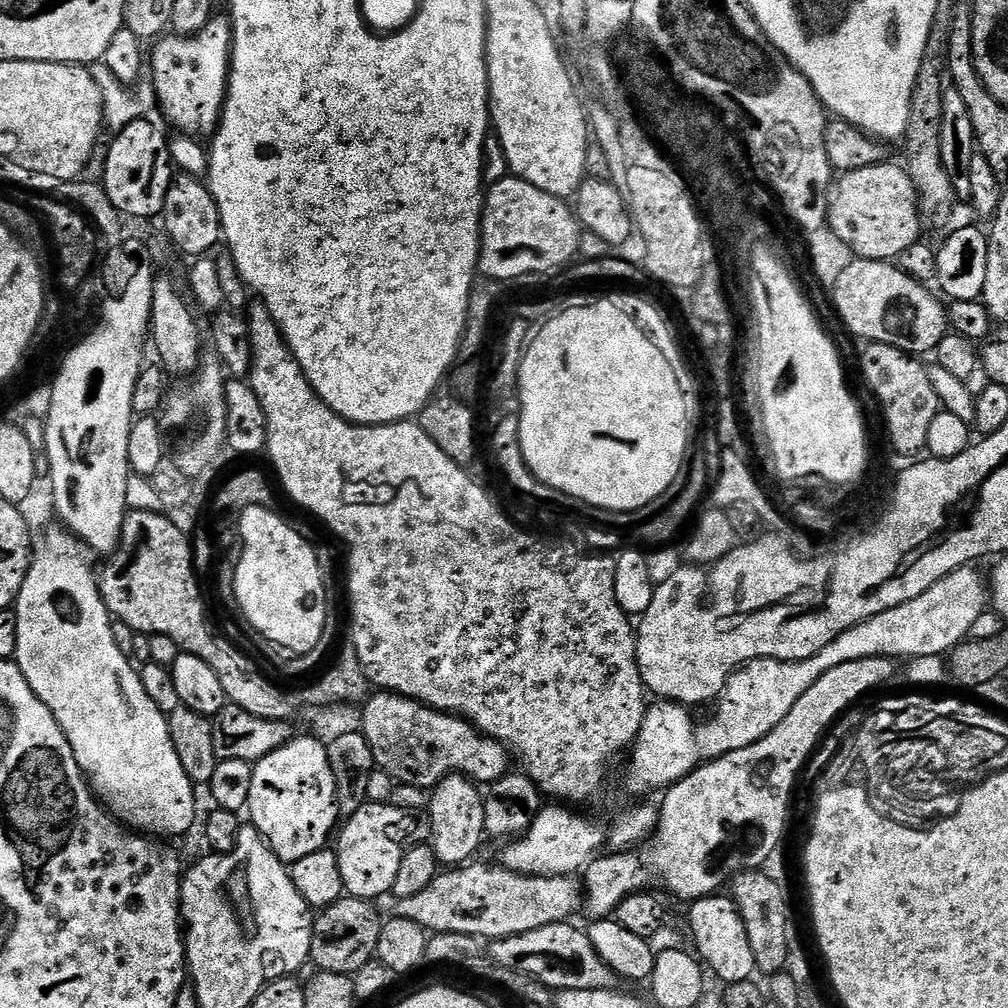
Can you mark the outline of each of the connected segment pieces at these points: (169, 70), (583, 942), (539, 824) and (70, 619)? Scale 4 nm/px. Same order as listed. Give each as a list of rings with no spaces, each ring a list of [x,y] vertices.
[[[213,15],[212,21],[193,36],[168,34],[157,39],[156,49],[150,52],[150,83],[156,91],[155,103],[176,127],[175,131],[185,136],[211,137],[224,113],[228,69],[232,66],[232,25],[227,15],[220,15]]]
[[[575,923],[551,924],[538,926],[538,930],[526,930],[526,934],[514,934],[501,940],[493,940],[490,944],[490,960],[493,965],[501,964],[510,970],[524,972],[534,976],[544,985],[553,990],[612,990],[617,987],[618,977],[602,958],[598,958],[598,950],[590,942],[587,931],[583,927],[575,928]]]
[[[541,807],[532,827],[523,836],[503,845],[503,867],[507,871],[526,872],[534,876],[576,874],[601,851],[606,840],[605,825],[603,828],[598,821],[580,812],[571,812],[568,809],[571,807],[552,807],[556,808]]]
[[[59,530],[52,532],[44,541],[39,541],[32,557],[32,564],[28,568],[26,578],[22,582],[22,590],[16,596],[14,611],[18,618],[18,646],[14,662],[22,670],[26,682],[42,698],[42,702],[54,714],[58,726],[66,734],[70,746],[74,750],[74,758],[78,762],[81,772],[84,773],[93,793],[98,797],[101,805],[111,812],[121,824],[140,834],[147,834],[152,838],[168,838],[164,836],[184,836],[192,828],[192,823],[196,820],[196,792],[192,780],[182,770],[182,762],[178,762],[178,750],[174,750],[174,742],[170,738],[168,729],[168,717],[165,713],[150,702],[146,690],[142,690],[139,671],[134,667],[133,661],[118,650],[118,642],[114,642],[114,630],[112,629],[113,617],[104,604],[104,599],[100,593],[97,573],[92,573],[92,568],[88,565],[87,556],[90,556],[89,549],[85,548],[71,532]]]

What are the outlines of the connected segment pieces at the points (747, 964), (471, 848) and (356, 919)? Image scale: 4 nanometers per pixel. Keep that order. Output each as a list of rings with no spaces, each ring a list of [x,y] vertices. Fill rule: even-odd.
[[[713,894],[700,900],[691,901],[688,912],[688,924],[692,927],[692,936],[700,947],[698,956],[718,979],[725,985],[753,979],[757,975],[754,953],[750,950],[750,938],[746,938],[746,926],[736,909],[736,902],[728,894]]]
[[[448,776],[441,784],[431,789],[432,801],[428,804],[428,816],[432,819],[430,843],[436,857],[444,866],[464,866],[486,840],[484,834],[484,796],[468,777]],[[480,791],[480,792],[479,792]],[[472,856],[472,857],[471,857]]]
[[[341,898],[335,900],[331,906],[323,909],[315,917],[312,926],[312,955],[311,963],[321,972],[346,974],[352,976],[366,962],[370,962],[376,955],[378,934],[382,916],[376,913],[377,905],[370,900],[359,898]]]

